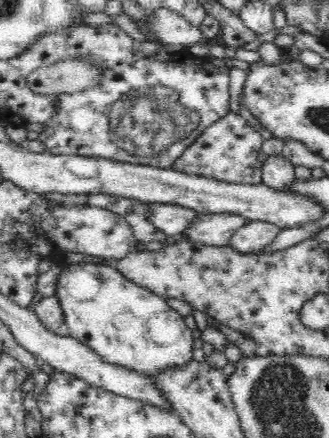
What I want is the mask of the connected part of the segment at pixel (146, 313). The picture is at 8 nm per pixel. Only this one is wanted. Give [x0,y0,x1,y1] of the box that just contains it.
[57,262,195,379]

